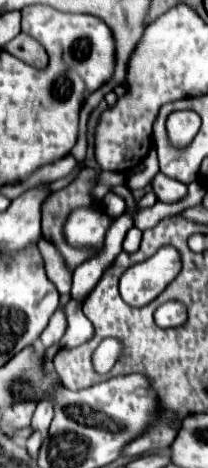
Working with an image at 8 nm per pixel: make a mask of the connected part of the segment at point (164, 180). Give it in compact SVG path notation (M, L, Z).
M156 173L150 187L152 187L154 195L158 197L158 201L164 201L164 203L174 203L186 195L184 183L178 183L178 181L174 181L162 173Z

